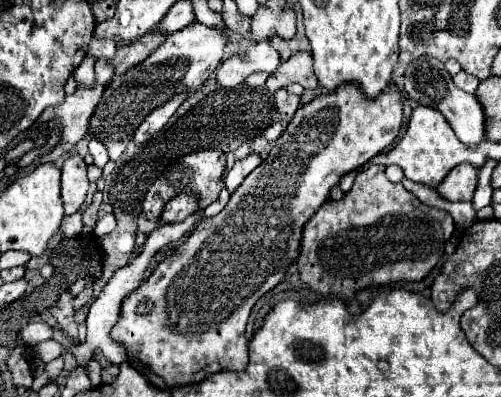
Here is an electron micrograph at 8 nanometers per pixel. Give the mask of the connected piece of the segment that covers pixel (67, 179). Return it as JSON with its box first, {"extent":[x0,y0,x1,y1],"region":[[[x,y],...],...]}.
{"extent":[62,155,88,215],"region":[[[70,155],[62,165],[62,203],[64,213],[72,215],[82,209],[88,193],[86,163],[80,155]]]}

